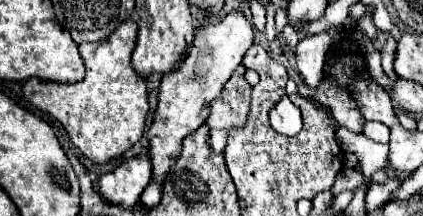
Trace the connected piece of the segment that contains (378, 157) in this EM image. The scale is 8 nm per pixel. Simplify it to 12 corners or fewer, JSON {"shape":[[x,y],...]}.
{"shape":[[346,127],[336,133],[344,151],[360,161],[360,171],[370,177],[384,169],[388,145],[356,135]]}

